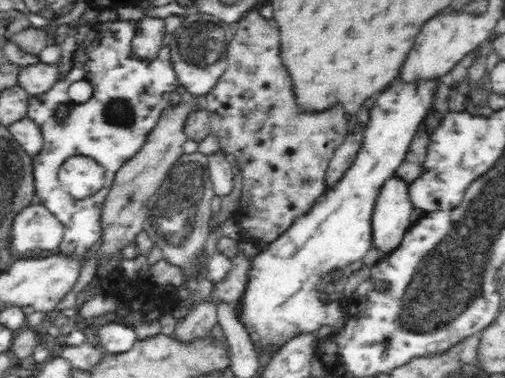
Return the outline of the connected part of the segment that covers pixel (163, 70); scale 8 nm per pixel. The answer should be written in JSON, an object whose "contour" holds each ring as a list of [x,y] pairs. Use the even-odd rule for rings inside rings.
{"contour":[[[114,21],[103,25],[99,30],[100,35],[86,44],[82,50],[88,60],[84,62],[74,62],[72,69],[66,76],[59,76],[59,80],[44,94],[31,96],[28,100],[28,114],[26,116],[34,121],[41,128],[44,140],[43,150],[32,156],[33,159],[33,179],[35,194],[40,199],[40,204],[44,205],[54,216],[58,217],[64,225],[64,236],[59,246],[62,254],[77,254],[82,256],[96,242],[102,238],[100,234],[101,208],[103,200],[113,183],[113,178],[117,170],[132,156],[136,155],[146,143],[146,136],[153,130],[156,123],[161,118],[166,107],[171,106],[170,92],[174,92],[180,85],[178,75],[174,71],[171,61],[171,50],[165,47],[160,53],[154,56],[154,60],[142,60],[133,53],[131,41],[137,35],[137,22]],[[76,81],[86,81],[92,85],[93,95],[84,103],[74,103],[68,97],[68,87]],[[60,105],[66,105],[68,116],[64,120],[59,120],[57,110]],[[73,156],[88,156],[100,163],[104,169],[105,186],[92,196],[86,196],[82,200],[74,198],[68,194],[59,181],[59,170],[62,164]]]}

